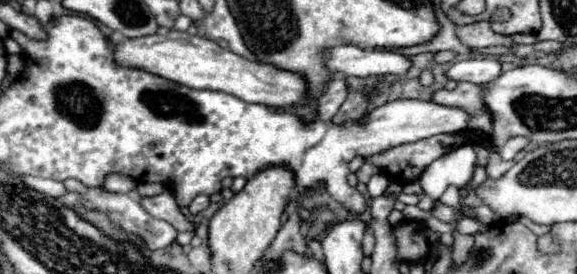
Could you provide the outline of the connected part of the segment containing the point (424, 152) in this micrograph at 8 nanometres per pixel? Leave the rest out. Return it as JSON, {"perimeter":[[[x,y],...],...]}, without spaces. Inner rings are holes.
{"perimeter":[[[453,133],[453,135],[435,135],[435,137],[429,137],[427,141],[417,141],[417,143],[409,143],[409,145],[397,145],[397,147],[391,147],[383,153],[377,153],[377,155],[371,155],[371,157],[365,157],[367,163],[375,165],[381,169],[381,173],[393,181],[393,183],[399,183],[399,185],[407,185],[407,183],[413,183],[421,177],[421,173],[439,157],[443,157],[445,153],[465,145],[465,143],[479,143],[479,145],[485,145],[485,147],[491,147],[491,137],[487,135],[477,135],[477,133]]]}

